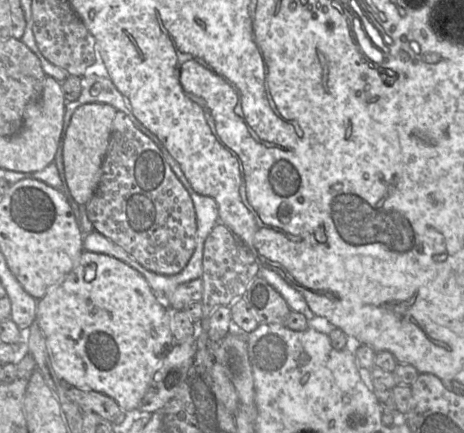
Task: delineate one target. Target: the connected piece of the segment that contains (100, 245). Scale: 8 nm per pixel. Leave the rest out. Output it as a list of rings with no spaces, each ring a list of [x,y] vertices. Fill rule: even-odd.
[[[93,230],[83,237],[83,249],[86,251],[92,251],[95,253],[103,253],[122,260],[137,271],[139,271],[147,280],[150,285],[150,279],[147,277],[147,273],[156,274],[161,277],[170,278],[173,274],[159,274],[146,269],[140,263],[137,263],[123,248],[112,242],[109,238],[101,234],[100,232]]]

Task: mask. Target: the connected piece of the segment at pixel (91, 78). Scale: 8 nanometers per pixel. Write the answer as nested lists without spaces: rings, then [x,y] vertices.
[[[89,72],[81,77],[82,90],[78,99],[66,102],[65,113],[63,119],[63,128],[58,142],[58,148],[55,154],[56,166],[59,172],[60,179],[65,179],[64,163],[63,163],[63,143],[66,135],[66,130],[69,126],[71,117],[74,111],[81,105],[91,102],[107,103],[115,107],[117,110],[127,114],[133,124],[145,135],[147,135],[158,148],[162,142],[158,137],[147,129],[133,114],[127,100],[123,94],[117,89],[112,80],[105,75],[97,75]]]

